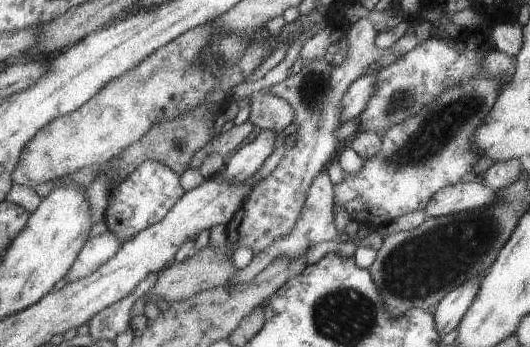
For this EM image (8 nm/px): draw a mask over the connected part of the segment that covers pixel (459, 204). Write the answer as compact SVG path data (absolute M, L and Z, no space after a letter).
M457 183L439 190L425 208L427 216L441 217L497 202L497 191L483 183Z

